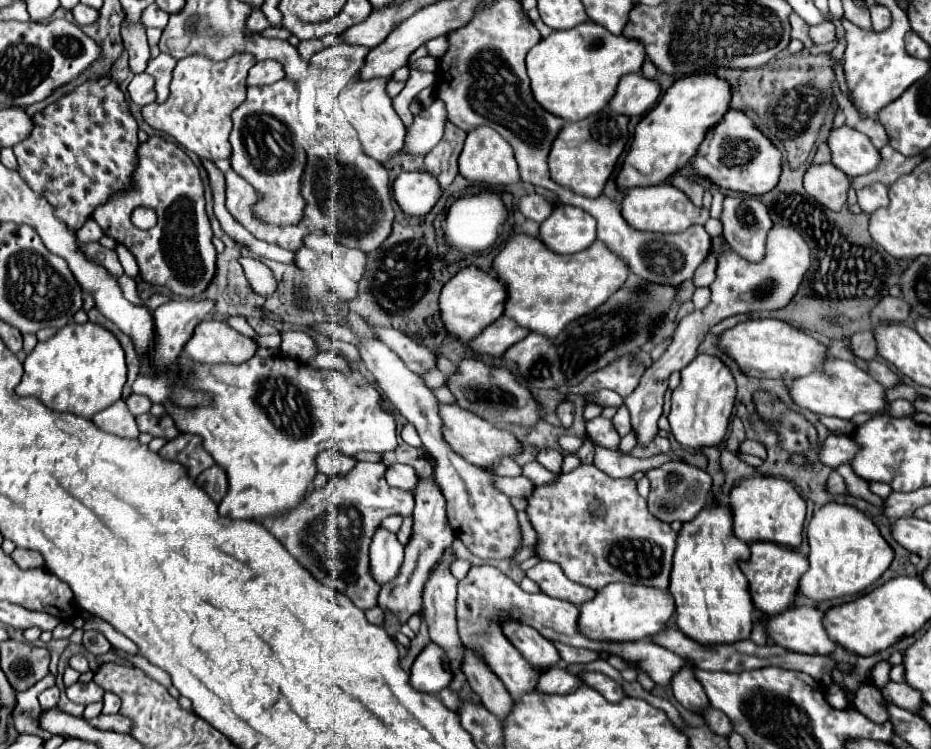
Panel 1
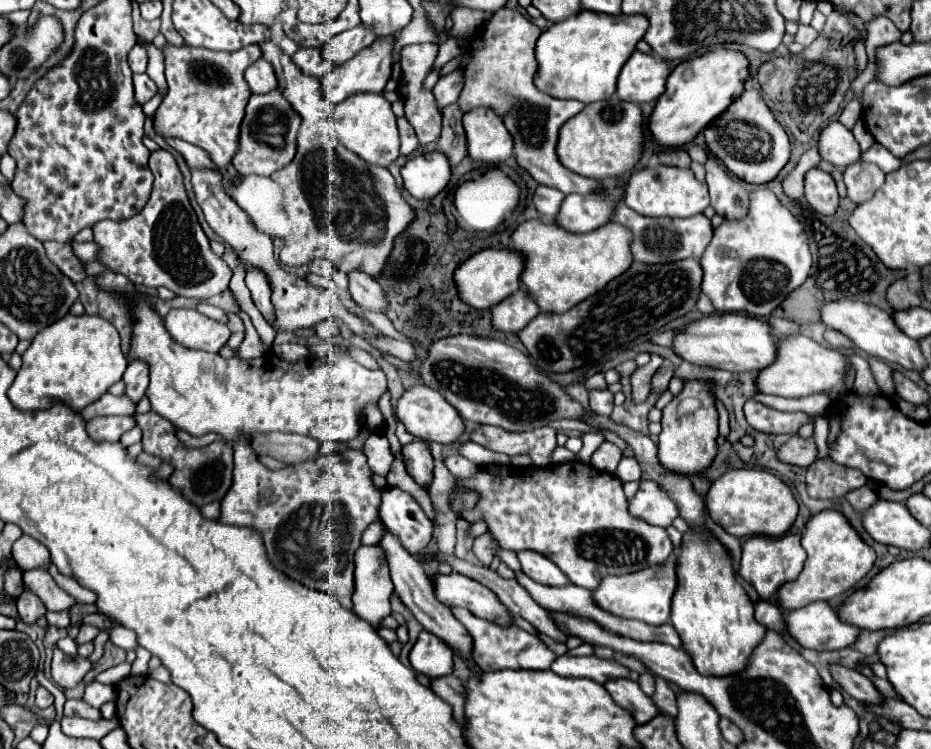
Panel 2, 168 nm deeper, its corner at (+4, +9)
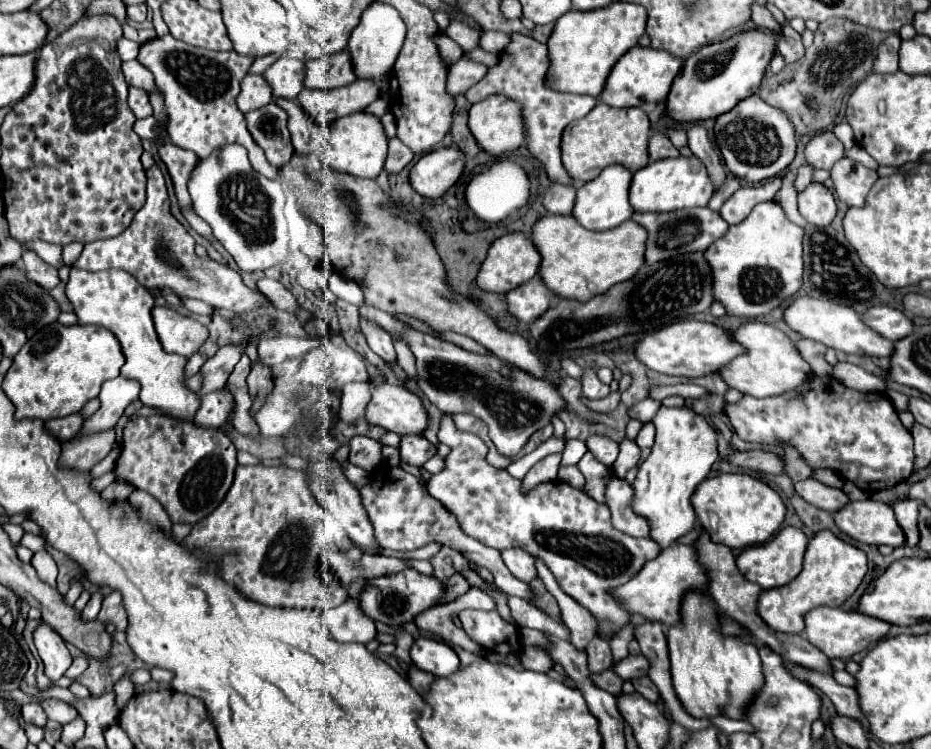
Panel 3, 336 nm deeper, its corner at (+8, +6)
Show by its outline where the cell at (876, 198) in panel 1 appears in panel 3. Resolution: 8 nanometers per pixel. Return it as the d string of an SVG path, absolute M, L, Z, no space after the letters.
M842 157L834 163L832 171L834 191L842 203L848 207L860 207L864 205L864 199L868 195L868 189L876 183L878 175L872 169L866 169L858 161L852 161L848 157Z

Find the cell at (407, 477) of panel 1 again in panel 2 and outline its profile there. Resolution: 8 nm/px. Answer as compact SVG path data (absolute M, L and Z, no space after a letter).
M370 434L364 444L364 454L368 456L368 466L372 466L372 472L378 476L388 476L394 456L390 452L390 444L384 434Z

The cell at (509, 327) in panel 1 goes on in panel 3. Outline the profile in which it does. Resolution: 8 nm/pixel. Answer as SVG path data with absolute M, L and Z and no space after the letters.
M534 277L532 281L526 281L524 285L508 291L508 309L510 313L524 323L536 321L546 309L554 303L556 295L544 285L542 277Z

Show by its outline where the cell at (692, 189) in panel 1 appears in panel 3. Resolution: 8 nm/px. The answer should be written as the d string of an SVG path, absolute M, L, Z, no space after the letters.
M654 133L650 137L650 161L666 159L666 157L678 157L678 149L670 143L670 139L664 133Z

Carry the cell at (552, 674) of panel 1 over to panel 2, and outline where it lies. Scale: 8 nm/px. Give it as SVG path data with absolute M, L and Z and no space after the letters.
M560 656L550 666L552 672L564 678L590 678L598 684L604 684L606 680L628 676L628 668L620 666L614 660L602 660L598 656L586 656L586 658L574 658L574 656Z

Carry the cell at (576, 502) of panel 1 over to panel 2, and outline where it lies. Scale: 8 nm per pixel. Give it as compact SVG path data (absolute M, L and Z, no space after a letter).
M578 460L554 464L550 468L534 466L482 466L474 478L462 478L458 484L480 492L476 510L464 512L470 524L478 518L488 522L504 550L534 550L550 558L572 584L594 590L608 574L628 574L648 566L668 562L674 546L666 528L652 526L628 510L622 482L610 474L582 464Z

